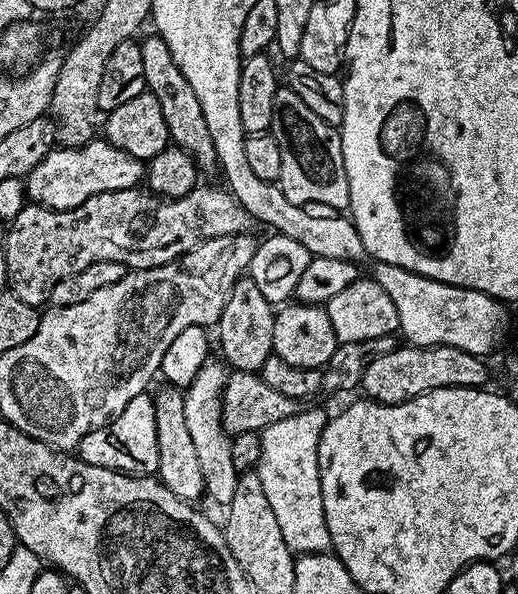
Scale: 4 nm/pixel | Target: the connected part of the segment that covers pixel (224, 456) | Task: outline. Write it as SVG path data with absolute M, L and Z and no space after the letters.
M216 362L203 364L191 385L184 388L183 414L187 416L187 429L191 432L195 454L199 457L199 469L203 469L204 494L210 495L221 509L225 509L235 494L239 472L235 469L235 461L231 461L231 436L221 424L221 394L225 392L227 367L224 362Z

